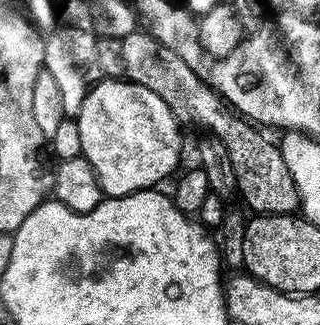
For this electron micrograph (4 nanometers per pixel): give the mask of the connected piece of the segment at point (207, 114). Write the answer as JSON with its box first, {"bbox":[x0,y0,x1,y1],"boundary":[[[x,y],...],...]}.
{"bbox":[96,31,299,215],"boundary":[[[135,31],[132,35],[123,37],[98,37],[96,40],[96,59],[98,68],[107,78],[117,79],[119,81],[131,81],[140,87],[148,87],[148,91],[153,91],[155,95],[160,95],[164,103],[172,111],[172,115],[183,126],[195,125],[196,128],[202,129],[209,136],[221,141],[222,146],[226,148],[228,163],[232,163],[232,175],[234,176],[234,187],[237,196],[242,196],[242,201],[251,210],[254,215],[269,215],[272,213],[293,214],[299,208],[299,198],[297,189],[289,177],[288,167],[281,157],[279,146],[273,141],[270,142],[265,137],[263,130],[259,126],[249,122],[241,115],[235,115],[228,108],[221,95],[210,86],[200,76],[199,70],[195,66],[184,63],[172,47],[164,47],[158,42],[151,33],[145,31]]]}

